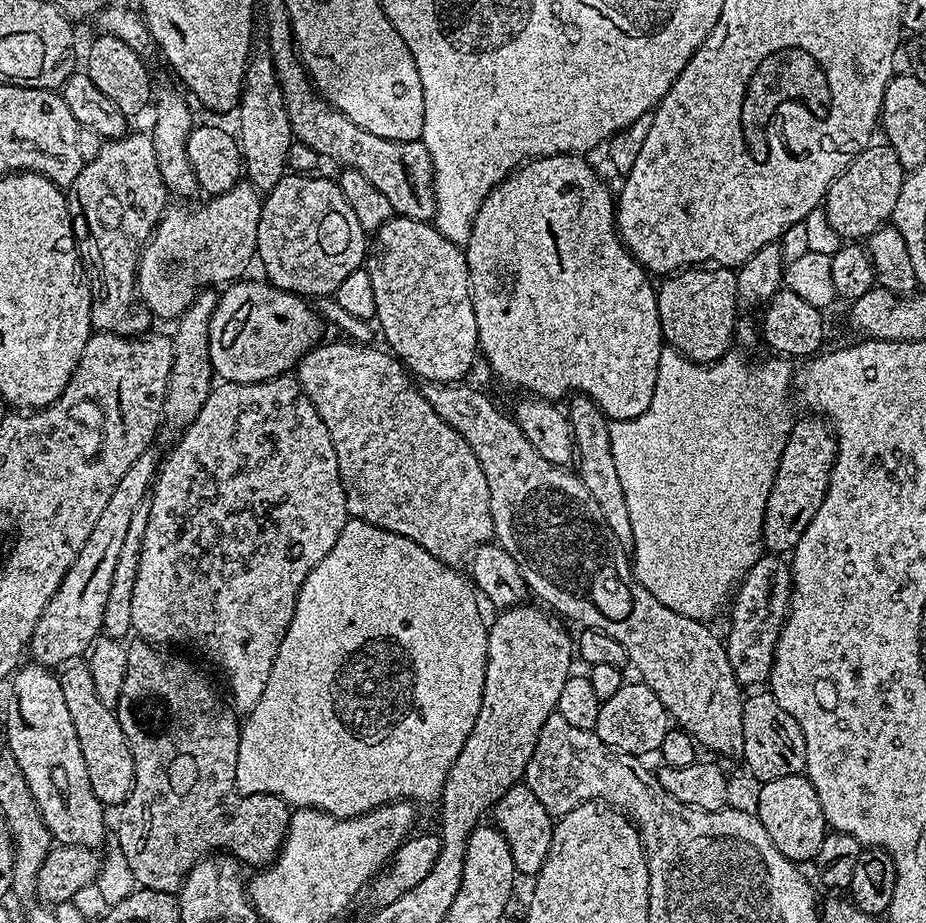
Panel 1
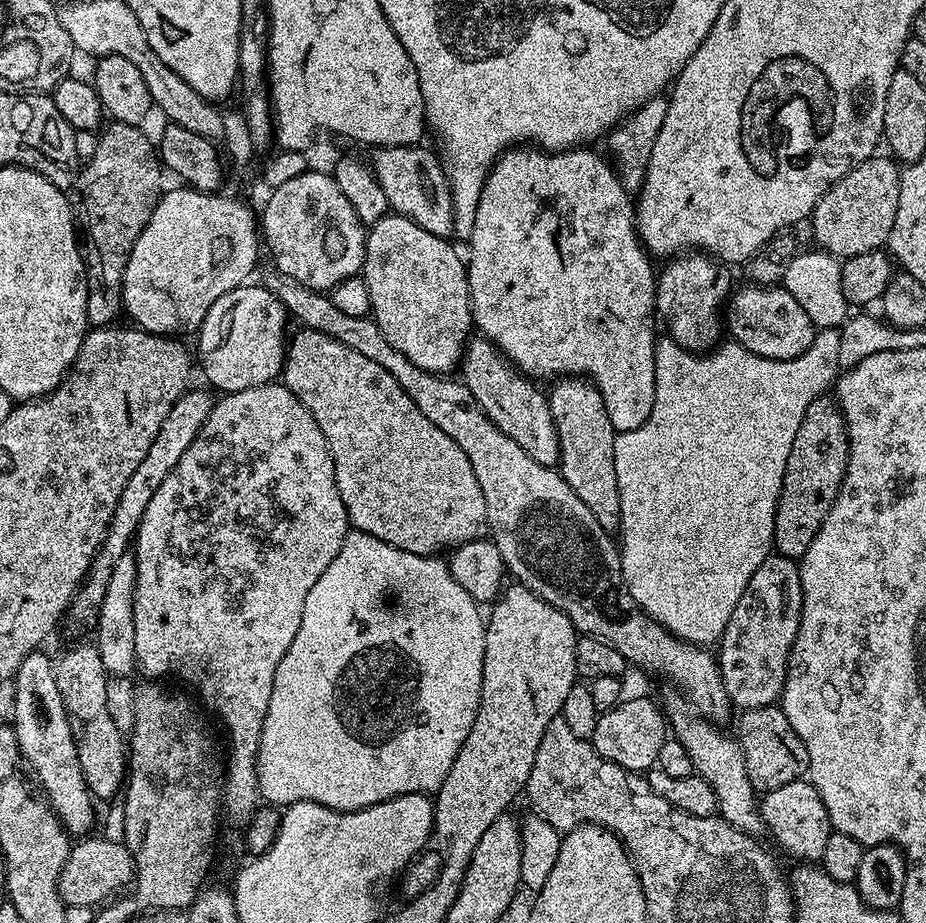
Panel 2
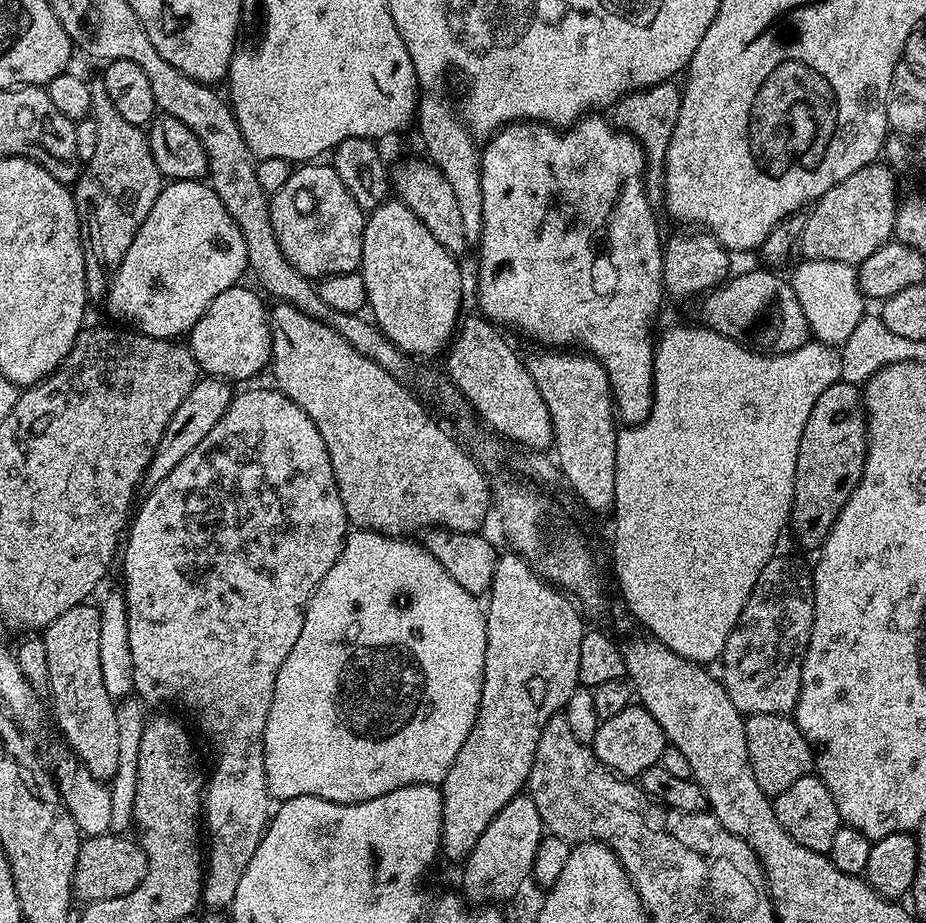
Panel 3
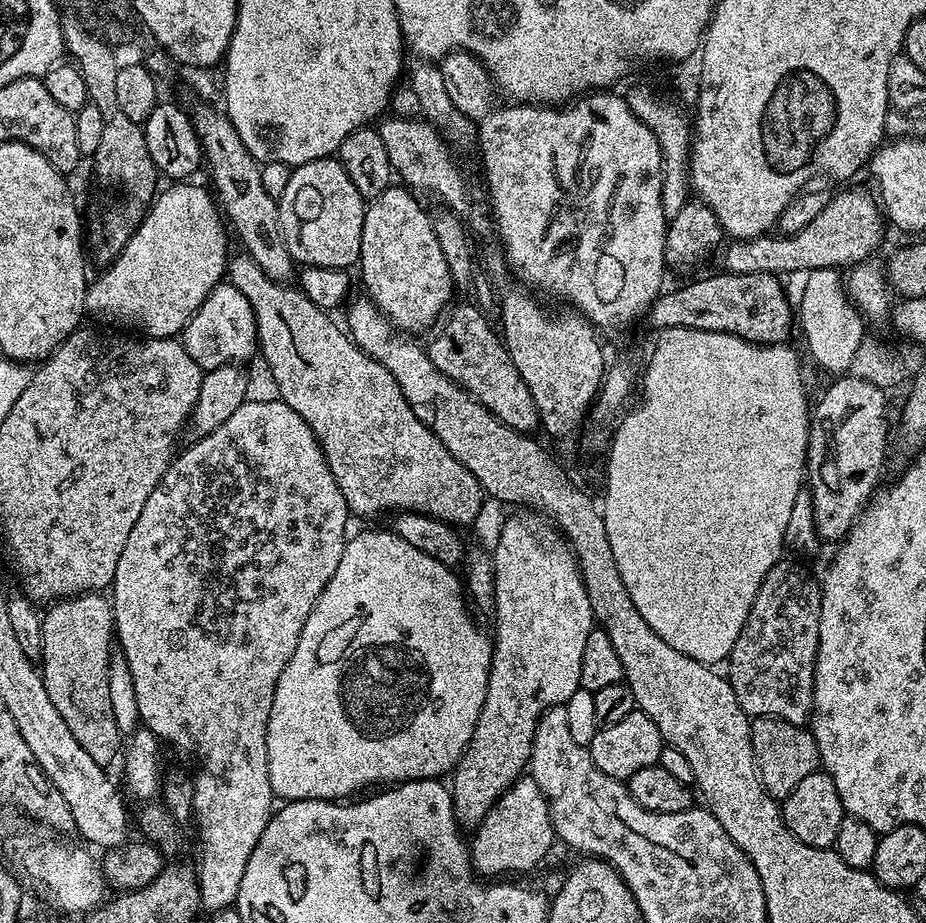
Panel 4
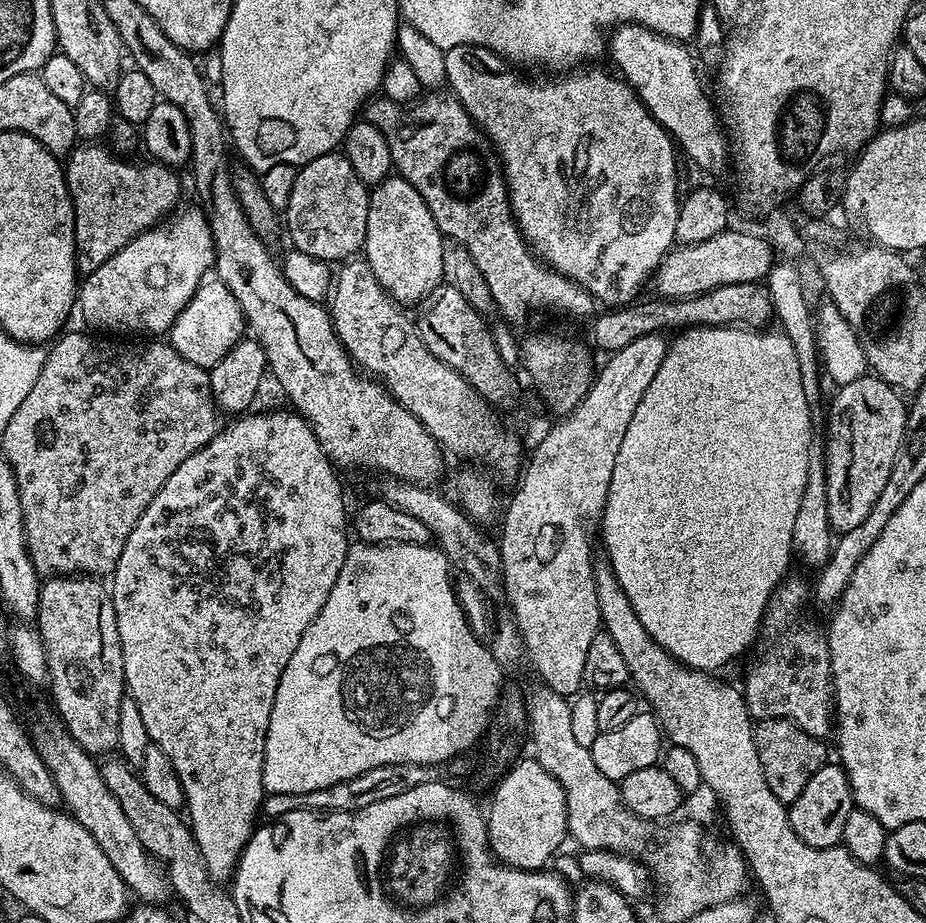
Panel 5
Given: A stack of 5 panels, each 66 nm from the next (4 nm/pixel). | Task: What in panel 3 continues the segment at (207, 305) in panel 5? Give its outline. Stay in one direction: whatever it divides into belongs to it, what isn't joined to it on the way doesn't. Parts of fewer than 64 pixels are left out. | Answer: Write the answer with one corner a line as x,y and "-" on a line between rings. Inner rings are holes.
235,286
218,294
190,333
190,347
197,369
209,377
229,382
258,375
263,368
265,371
269,367
272,358
269,305
264,305
265,297
259,291
251,292
242,287

